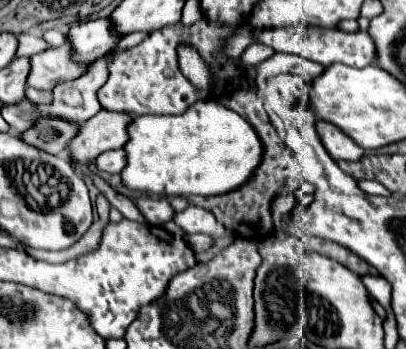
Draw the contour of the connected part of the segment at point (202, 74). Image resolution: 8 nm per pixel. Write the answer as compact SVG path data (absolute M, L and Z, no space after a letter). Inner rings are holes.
M179 46L177 56L179 56L179 68L185 74L185 78L189 78L189 82L193 82L197 90L209 90L211 72L209 66L201 60L201 56L191 46Z

